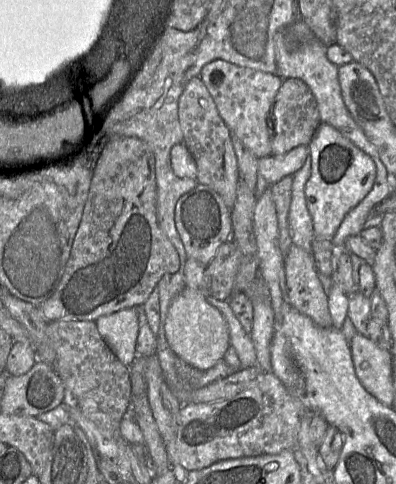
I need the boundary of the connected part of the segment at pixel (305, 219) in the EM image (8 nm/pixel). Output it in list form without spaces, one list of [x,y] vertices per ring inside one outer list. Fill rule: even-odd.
[[[308,153],[303,166],[292,176],[292,200],[288,215],[293,245],[306,251],[311,251],[311,244],[314,238],[313,221],[305,196],[305,186],[311,176],[311,165],[312,159],[310,153]]]

